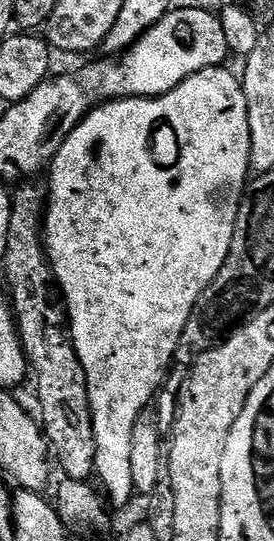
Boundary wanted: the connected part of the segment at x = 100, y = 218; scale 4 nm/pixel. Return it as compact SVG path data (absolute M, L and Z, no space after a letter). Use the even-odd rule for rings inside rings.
M212 68L189 76L168 94L159 94L155 98L117 98L102 103L84 116L77 124L77 128L73 128L65 144L61 144L61 148L51 159L50 170L49 205L45 215L47 259L51 262L60 295L65 303L71 343L81 360L81 368L85 368L93 416L93 432L97 440L95 474L103 481L102 489L106 497L123 506L135 494L133 468L129 468L129 452L133 448L131 435L133 428L144 417L143 409L158 392L171 362L176 361L175 353L179 347L181 332L189 320L189 312L193 312L201 292L205 292L205 288L215 279L217 272L221 272L229 256L229 248L233 244L239 206L243 202L243 195L249 185L249 175L252 173L249 112L243 95L242 81L236 75L234 78L227 68Z

